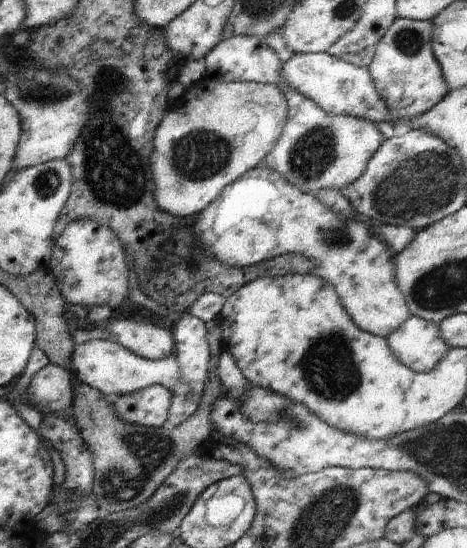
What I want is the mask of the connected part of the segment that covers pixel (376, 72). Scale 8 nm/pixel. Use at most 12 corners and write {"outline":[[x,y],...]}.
{"outline":[[397,18],[369,73],[396,119],[450,91],[431,20]]}

